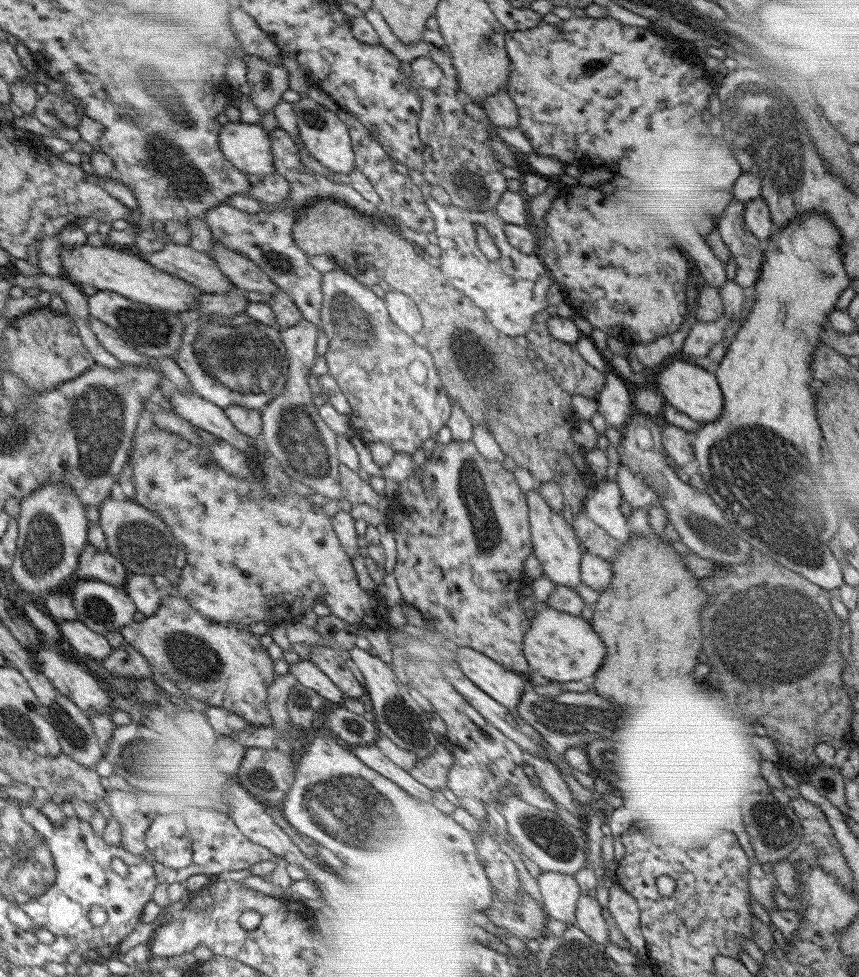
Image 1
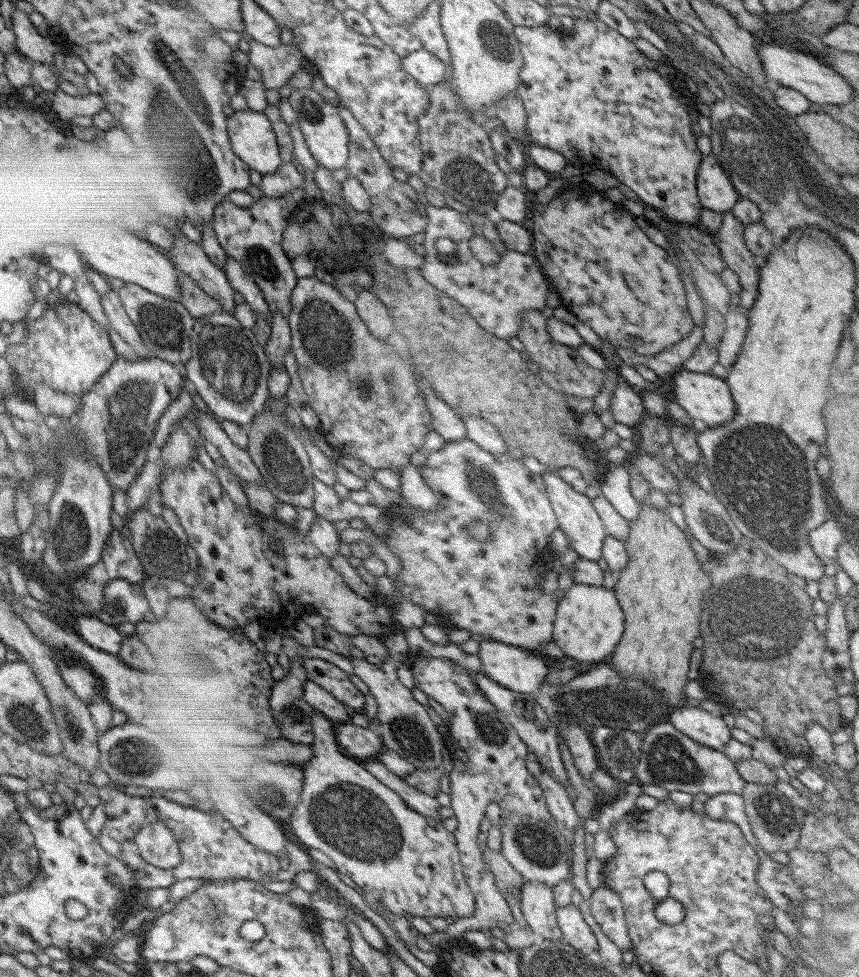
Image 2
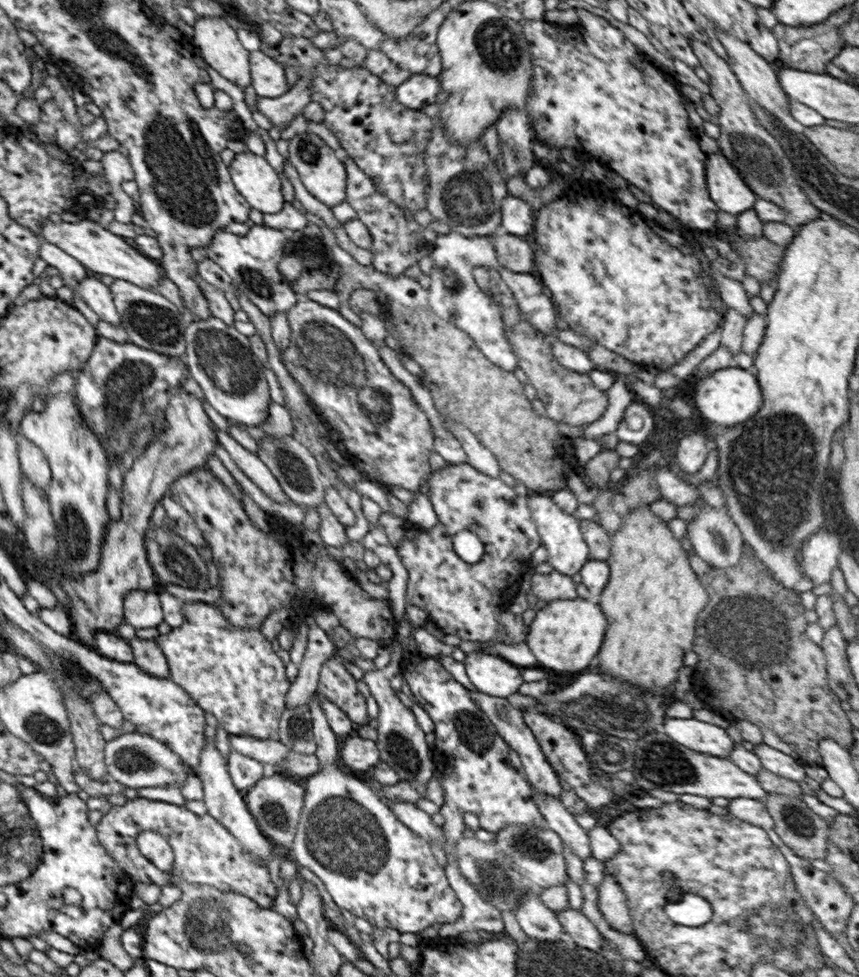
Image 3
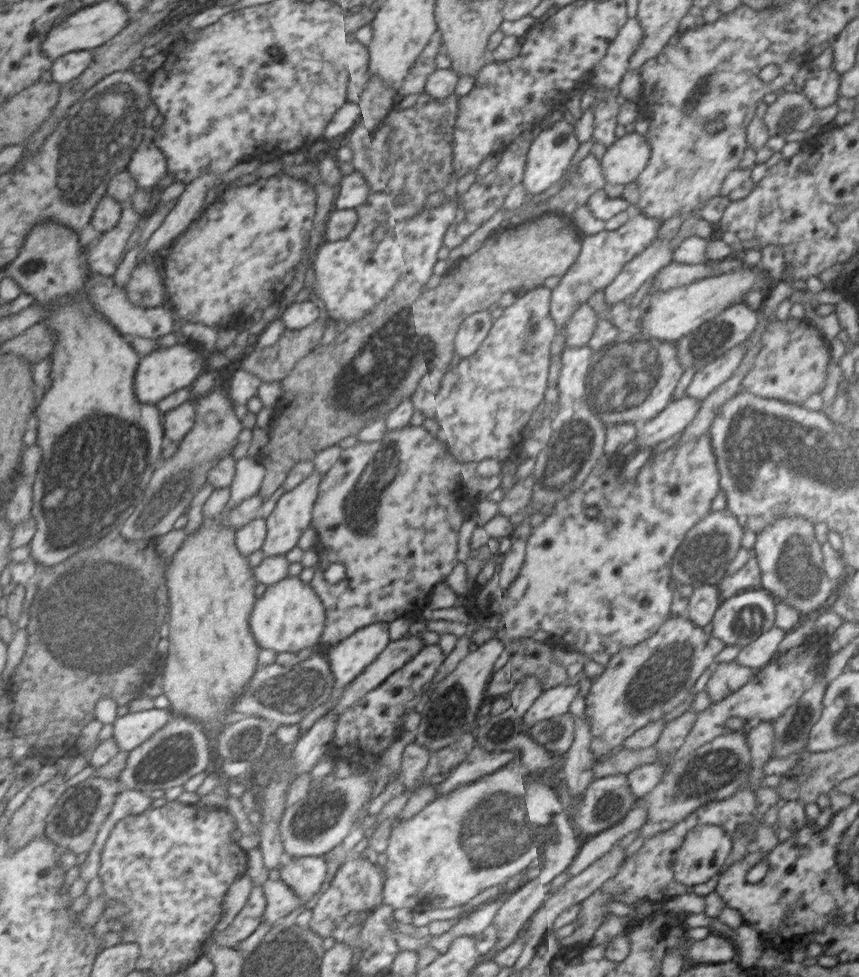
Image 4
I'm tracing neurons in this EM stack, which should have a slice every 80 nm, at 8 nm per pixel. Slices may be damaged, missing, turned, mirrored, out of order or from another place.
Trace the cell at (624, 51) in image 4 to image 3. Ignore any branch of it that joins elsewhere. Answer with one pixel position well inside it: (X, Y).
(269, 80)

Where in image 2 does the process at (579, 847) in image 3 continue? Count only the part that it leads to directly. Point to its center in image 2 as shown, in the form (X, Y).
(561, 808)

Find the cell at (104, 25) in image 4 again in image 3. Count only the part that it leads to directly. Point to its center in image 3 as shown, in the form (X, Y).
(837, 101)

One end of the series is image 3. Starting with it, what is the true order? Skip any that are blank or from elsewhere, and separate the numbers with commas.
3, 2, 1, 4

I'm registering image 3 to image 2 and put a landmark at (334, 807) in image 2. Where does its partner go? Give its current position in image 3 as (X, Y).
(325, 825)

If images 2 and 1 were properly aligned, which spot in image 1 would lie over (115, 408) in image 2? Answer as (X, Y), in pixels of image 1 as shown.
(89, 408)

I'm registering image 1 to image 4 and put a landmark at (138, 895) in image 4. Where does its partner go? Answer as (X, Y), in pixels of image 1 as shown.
(708, 905)

